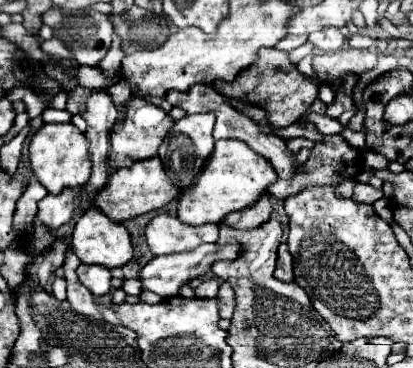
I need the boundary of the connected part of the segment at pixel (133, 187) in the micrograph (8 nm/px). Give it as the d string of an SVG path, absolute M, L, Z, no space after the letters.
M154 157L154 159L144 159L140 163L134 163L132 167L118 169L116 173L112 173L108 185L96 197L96 207L102 213L106 213L112 221L122 223L126 219L162 209L164 205L168 205L178 195L180 195L180 189L170 183L170 179L164 173L164 167L162 167L160 159Z

